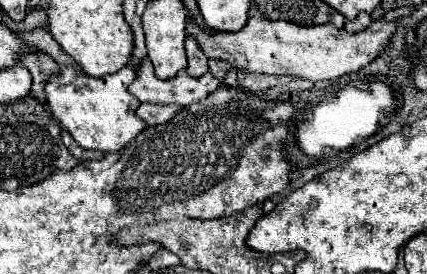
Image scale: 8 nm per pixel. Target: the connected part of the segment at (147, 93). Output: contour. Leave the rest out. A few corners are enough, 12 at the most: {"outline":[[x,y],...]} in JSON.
{"outline":[[142,61],[130,93],[142,103],[186,107],[220,85],[212,73],[162,81]]}

